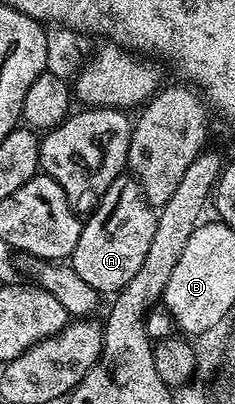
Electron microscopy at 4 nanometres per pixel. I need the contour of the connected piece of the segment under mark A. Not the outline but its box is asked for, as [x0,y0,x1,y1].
[70,173,157,295]

